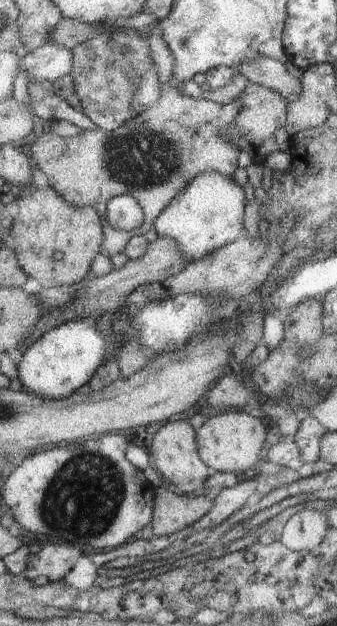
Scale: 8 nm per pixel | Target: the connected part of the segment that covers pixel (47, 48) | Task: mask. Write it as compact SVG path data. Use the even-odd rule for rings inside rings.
M45 44L31 52L23 52L19 72L27 75L28 81L53 82L73 71L73 50L59 45Z

